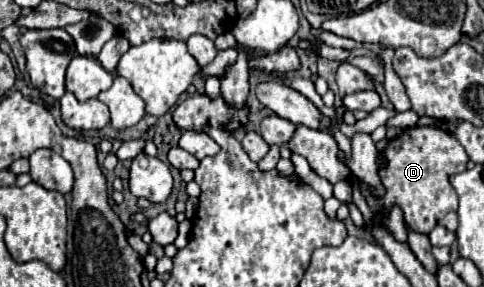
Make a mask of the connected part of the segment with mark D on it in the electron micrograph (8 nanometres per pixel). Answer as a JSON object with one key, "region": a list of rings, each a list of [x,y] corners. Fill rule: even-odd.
{"region":[[[412,126],[402,130],[398,138],[392,138],[382,152],[384,168],[378,170],[384,194],[374,196],[370,186],[360,184],[360,192],[366,198],[370,210],[374,214],[382,214],[388,218],[394,206],[402,208],[404,224],[418,232],[428,234],[438,220],[450,210],[458,210],[458,196],[450,184],[450,176],[456,172],[464,172],[468,164],[468,154],[454,134],[444,132],[440,126]]]}

